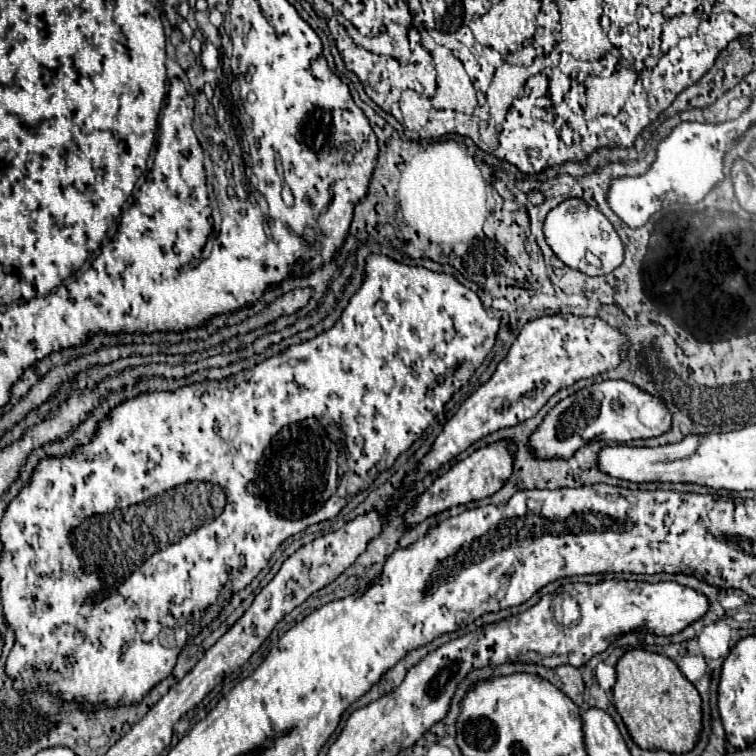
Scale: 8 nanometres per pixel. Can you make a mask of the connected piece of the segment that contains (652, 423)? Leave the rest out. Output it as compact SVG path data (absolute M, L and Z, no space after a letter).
M602 380L560 400L544 416L542 424L528 436L526 446L538 460L568 460L576 450L592 440L612 440L624 444L638 438L660 436L670 428L670 424L670 410L656 396L646 394L624 380Z

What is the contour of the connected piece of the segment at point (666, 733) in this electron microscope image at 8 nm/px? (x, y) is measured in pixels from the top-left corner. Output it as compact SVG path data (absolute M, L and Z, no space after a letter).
M630 650L618 660L618 680L614 686L614 704L620 712L632 740L646 750L666 750L670 754L686 754L690 752L702 732L702 700L694 684L690 684L682 672L678 672L678 666L674 660L662 654L646 652L646 650Z

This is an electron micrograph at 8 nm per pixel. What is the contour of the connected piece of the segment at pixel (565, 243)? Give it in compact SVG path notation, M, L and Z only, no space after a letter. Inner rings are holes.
M566 198L564 202L560 202L556 208L552 208L548 212L548 216L544 220L544 236L546 236L546 242L552 248L552 252L566 266L570 266L578 272L584 272L588 276L610 274L624 260L622 242L620 242L618 234L614 232L612 224L608 222L608 218L600 210L592 208L590 204L586 204L580 198ZM590 256L594 256L600 266L592 266L592 262L588 260Z

